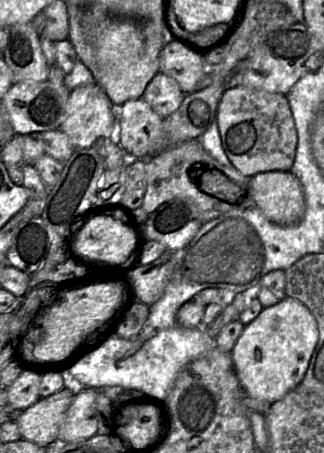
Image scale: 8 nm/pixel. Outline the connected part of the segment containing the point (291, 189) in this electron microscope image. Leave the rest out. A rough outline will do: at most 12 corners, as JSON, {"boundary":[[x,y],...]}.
{"boundary":[[289,171],[249,181],[255,207],[292,227],[304,217],[301,183]]}

